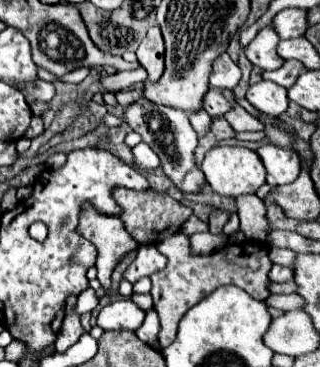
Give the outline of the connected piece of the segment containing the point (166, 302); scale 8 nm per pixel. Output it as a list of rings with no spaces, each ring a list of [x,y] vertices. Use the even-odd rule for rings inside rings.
[[[175,233],[175,235],[163,239],[161,243],[157,243],[157,249],[169,259],[169,263],[163,271],[157,271],[151,275],[151,281],[153,281],[151,295],[155,301],[153,309],[159,313],[159,319],[161,319],[161,331],[159,331],[161,347],[169,347],[175,341],[181,317],[193,305],[197,305],[201,299],[205,299],[221,285],[237,285],[243,291],[247,291],[253,299],[259,299],[259,301],[265,301],[271,295],[269,269],[273,267],[273,263],[269,259],[269,247],[265,243],[259,243],[259,245],[251,243],[251,241],[229,243],[215,253],[195,255],[191,251],[187,235]]]

